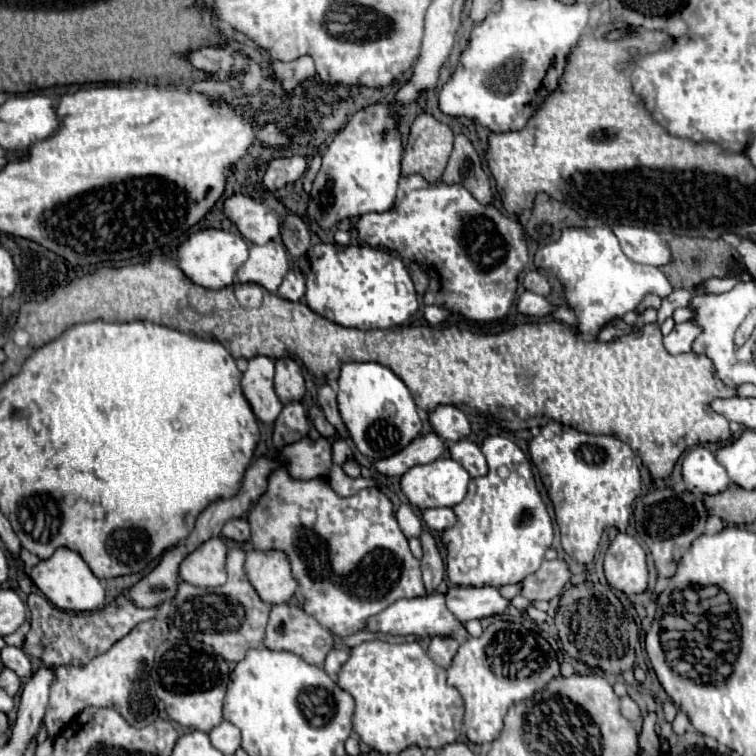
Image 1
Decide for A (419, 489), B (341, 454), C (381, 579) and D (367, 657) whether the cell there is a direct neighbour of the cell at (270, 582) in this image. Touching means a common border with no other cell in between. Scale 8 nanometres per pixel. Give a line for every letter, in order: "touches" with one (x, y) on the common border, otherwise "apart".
A: apart
B: apart
C: touches (287, 562)
D: apart

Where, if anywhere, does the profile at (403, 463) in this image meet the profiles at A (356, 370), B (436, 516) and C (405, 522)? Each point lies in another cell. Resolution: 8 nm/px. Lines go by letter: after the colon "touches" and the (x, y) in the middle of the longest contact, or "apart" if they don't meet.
A: touches (399, 450)
B: apart
C: apart

